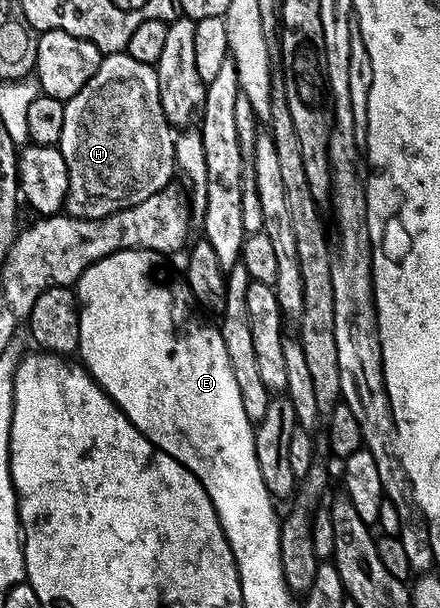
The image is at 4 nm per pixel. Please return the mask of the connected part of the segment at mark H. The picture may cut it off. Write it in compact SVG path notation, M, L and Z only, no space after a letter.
M125 51L103 56L96 75L92 75L92 79L88 79L88 83L84 83L84 87L80 87L80 91L76 91L76 95L72 95L72 99L64 102L64 131L60 131L57 146L64 155L64 163L68 167L68 195L64 206L65 212L72 217L83 217L89 221L95 221L101 217L107 217L109 213L132 207L136 203L148 199L148 195L156 195L161 189L167 188L173 182L170 180L176 177L175 136L175 130L172 128L170 120L164 115L164 107L160 103L160 79L157 68L148 63L140 63L140 59L132 59Z

